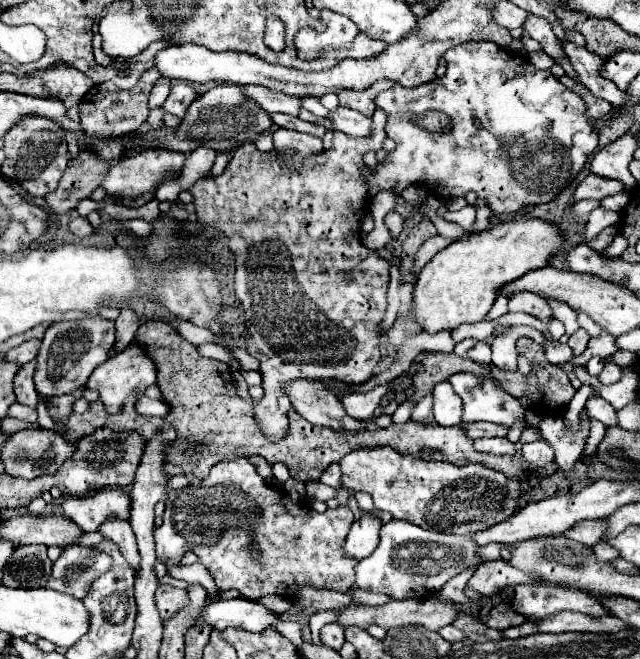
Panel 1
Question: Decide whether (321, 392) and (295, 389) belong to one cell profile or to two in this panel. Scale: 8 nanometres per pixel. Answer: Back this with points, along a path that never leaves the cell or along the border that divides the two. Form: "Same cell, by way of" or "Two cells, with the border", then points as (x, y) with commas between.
Same cell, by way of (308, 389)

